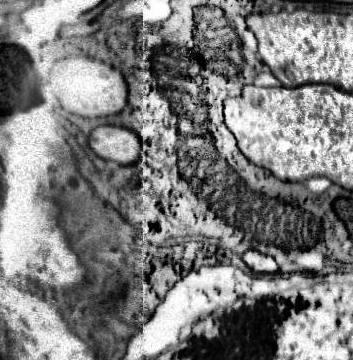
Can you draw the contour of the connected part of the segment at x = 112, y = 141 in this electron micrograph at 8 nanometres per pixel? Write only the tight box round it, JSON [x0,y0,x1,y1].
[89,126,141,166]

